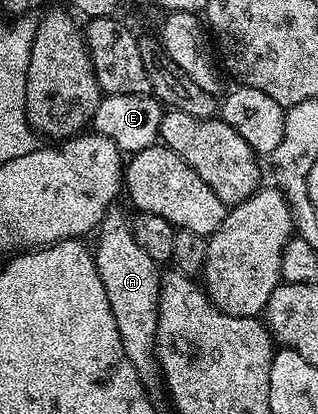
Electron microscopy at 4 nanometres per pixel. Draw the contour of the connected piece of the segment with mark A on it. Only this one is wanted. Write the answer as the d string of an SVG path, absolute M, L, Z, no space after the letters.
M119 204L112 205L108 209L107 215L97 227L99 234L99 247L94 247L93 253L97 272L101 276L101 284L105 284L105 296L109 296L109 308L113 312L113 320L117 320L117 332L121 332L121 344L123 350L127 353L127 359L133 364L133 368L139 374L139 379L144 387L160 385L161 370L157 365L155 357L155 333L159 323L159 279L161 277L160 267L141 248L141 244L135 239L132 219L127 218L125 211L119 207Z

